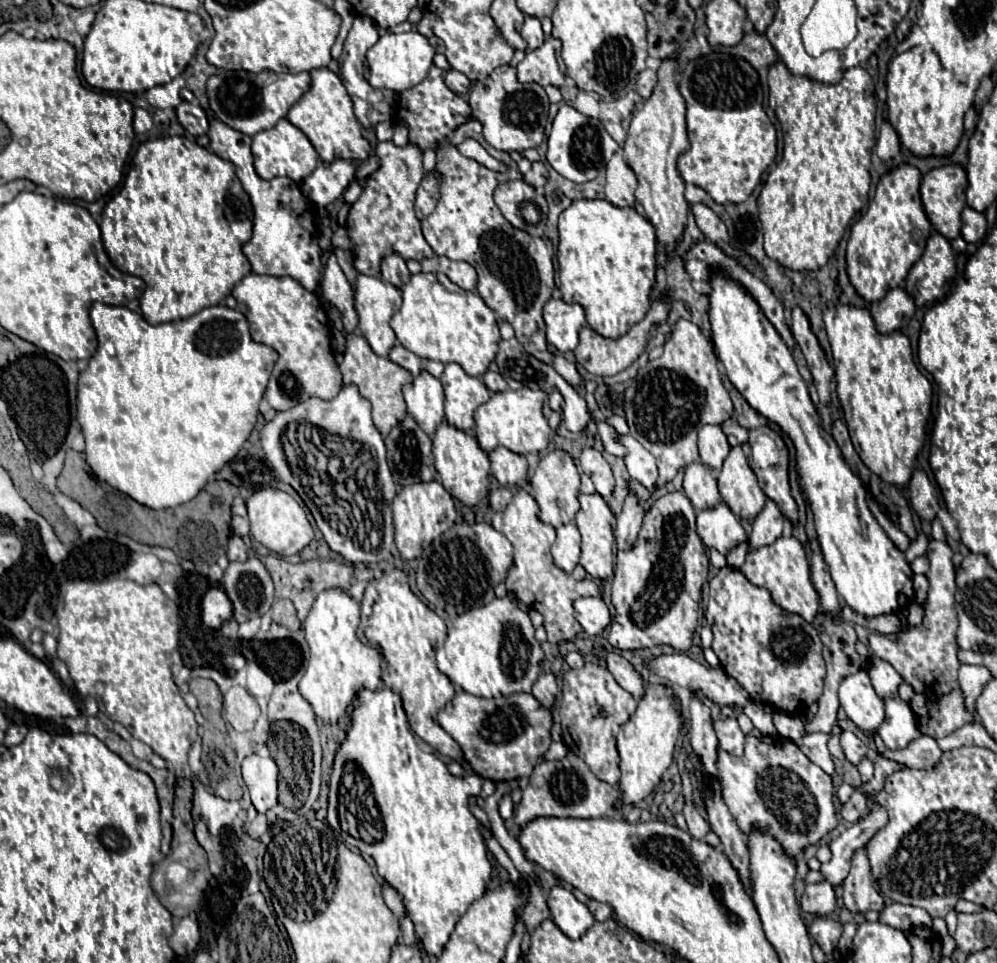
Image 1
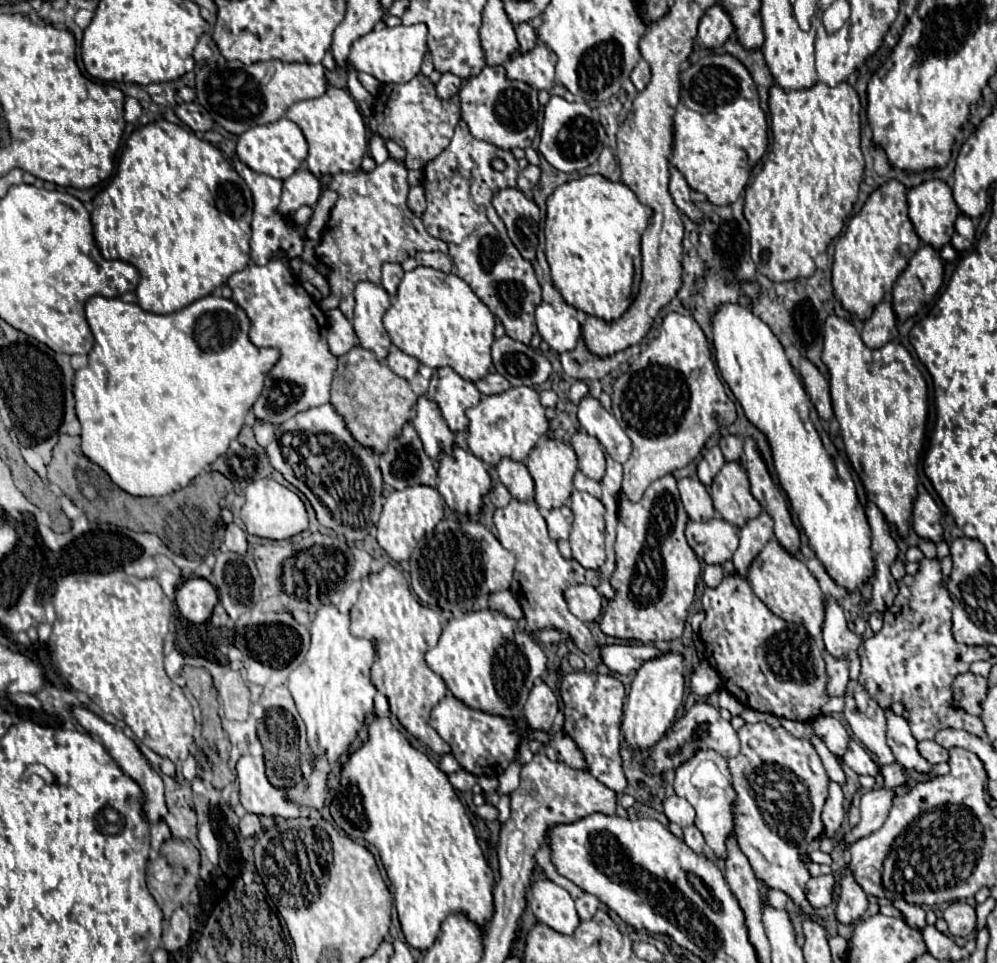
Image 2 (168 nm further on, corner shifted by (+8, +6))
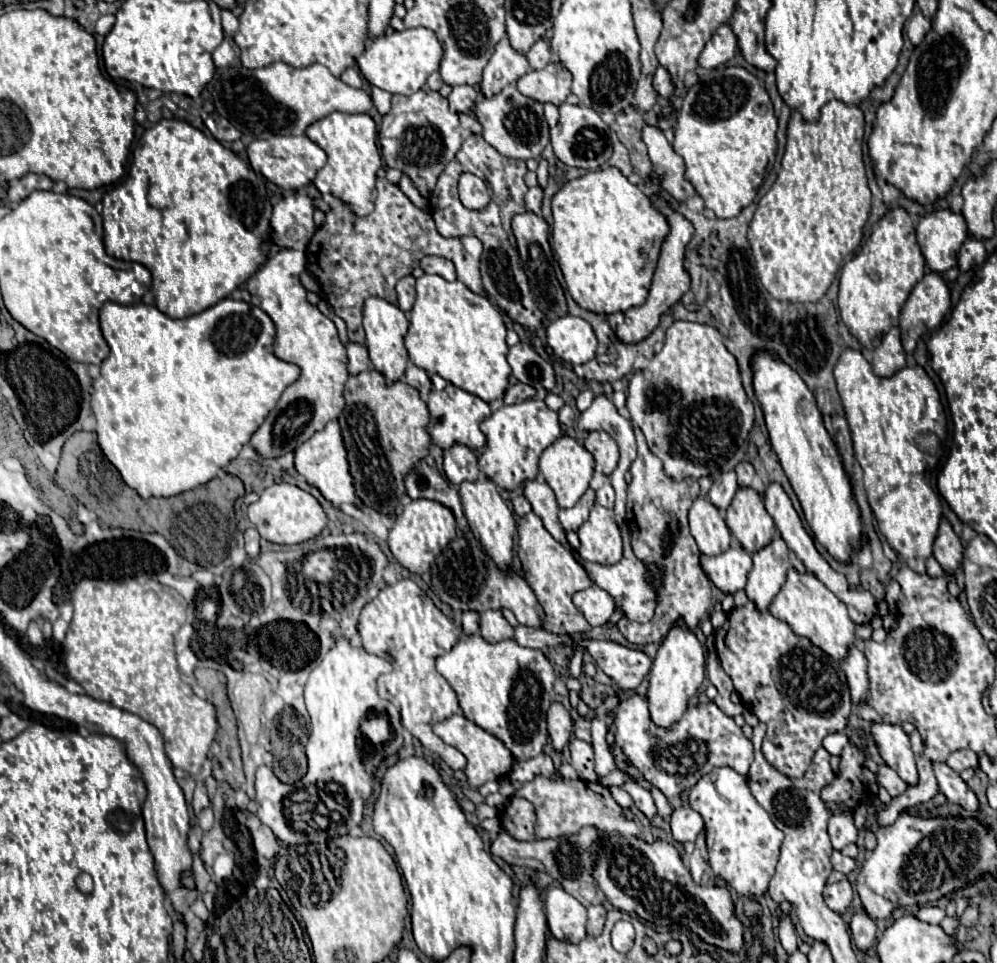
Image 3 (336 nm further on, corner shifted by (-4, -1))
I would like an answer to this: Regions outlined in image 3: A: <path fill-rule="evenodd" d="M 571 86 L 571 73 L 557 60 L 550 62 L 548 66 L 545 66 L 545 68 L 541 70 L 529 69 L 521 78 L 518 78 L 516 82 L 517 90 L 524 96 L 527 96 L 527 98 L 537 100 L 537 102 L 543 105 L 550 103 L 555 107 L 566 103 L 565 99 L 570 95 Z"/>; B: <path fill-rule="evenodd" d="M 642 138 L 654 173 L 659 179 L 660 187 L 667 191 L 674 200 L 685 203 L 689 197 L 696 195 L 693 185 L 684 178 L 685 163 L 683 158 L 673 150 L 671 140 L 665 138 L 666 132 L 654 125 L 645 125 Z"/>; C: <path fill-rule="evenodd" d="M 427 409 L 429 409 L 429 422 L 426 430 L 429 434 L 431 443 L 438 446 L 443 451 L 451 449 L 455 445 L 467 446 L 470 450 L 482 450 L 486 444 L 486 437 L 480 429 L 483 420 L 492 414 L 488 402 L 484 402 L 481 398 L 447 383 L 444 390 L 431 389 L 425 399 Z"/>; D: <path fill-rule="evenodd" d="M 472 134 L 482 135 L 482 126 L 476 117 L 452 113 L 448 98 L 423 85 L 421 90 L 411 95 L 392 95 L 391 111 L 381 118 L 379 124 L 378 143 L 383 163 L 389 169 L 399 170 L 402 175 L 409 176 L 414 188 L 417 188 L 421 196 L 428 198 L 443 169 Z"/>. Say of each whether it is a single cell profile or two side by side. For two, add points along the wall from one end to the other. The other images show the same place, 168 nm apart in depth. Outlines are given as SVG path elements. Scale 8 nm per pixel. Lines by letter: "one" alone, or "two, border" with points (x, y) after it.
A: one
B: one
C: one
D: one

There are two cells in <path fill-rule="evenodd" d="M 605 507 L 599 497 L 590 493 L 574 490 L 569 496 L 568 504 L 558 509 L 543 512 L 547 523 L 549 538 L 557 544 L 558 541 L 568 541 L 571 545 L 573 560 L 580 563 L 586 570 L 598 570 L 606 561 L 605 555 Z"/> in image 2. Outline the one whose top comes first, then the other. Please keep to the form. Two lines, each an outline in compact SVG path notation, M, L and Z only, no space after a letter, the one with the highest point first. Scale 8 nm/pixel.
M574 490L568 506L574 518L568 539L573 560L586 570L598 570L606 561L603 502L590 493Z
M568 504L558 509L543 512L547 523L549 538L557 544L558 541L568 541L572 531L573 512Z

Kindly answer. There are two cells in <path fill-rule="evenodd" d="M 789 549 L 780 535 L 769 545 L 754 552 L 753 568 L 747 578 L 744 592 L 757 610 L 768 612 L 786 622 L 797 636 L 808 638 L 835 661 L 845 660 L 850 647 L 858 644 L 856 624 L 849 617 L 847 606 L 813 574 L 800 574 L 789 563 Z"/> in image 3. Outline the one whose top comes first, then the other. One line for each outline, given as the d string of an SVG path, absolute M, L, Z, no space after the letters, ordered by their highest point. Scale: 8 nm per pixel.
M775 535L769 545L752 555L753 568L748 575L744 592L757 610L768 612L773 599L785 585L791 567L788 555L789 549L780 535Z
M790 567L785 585L773 599L768 611L775 618L786 622L797 636L808 638L812 644L839 663L845 660L850 647L858 644L856 624L849 617L847 606L813 574L800 574Z

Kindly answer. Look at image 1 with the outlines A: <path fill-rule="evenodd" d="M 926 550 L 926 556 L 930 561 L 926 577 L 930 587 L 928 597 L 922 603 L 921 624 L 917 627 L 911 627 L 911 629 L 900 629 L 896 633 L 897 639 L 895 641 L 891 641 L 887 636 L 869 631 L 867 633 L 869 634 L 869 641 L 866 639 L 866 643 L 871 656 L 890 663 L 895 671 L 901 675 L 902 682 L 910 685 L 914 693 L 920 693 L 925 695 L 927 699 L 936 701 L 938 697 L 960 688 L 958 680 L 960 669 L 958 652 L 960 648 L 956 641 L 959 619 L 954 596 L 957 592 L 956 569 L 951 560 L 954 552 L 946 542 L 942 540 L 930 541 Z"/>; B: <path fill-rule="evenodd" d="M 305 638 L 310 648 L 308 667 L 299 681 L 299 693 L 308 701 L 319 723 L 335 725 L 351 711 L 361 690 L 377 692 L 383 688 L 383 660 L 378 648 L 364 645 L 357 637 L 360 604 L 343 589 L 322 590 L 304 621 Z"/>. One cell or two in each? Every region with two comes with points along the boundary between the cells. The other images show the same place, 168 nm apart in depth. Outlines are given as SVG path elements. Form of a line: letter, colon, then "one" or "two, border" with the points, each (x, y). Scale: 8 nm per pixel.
A: one
B: one

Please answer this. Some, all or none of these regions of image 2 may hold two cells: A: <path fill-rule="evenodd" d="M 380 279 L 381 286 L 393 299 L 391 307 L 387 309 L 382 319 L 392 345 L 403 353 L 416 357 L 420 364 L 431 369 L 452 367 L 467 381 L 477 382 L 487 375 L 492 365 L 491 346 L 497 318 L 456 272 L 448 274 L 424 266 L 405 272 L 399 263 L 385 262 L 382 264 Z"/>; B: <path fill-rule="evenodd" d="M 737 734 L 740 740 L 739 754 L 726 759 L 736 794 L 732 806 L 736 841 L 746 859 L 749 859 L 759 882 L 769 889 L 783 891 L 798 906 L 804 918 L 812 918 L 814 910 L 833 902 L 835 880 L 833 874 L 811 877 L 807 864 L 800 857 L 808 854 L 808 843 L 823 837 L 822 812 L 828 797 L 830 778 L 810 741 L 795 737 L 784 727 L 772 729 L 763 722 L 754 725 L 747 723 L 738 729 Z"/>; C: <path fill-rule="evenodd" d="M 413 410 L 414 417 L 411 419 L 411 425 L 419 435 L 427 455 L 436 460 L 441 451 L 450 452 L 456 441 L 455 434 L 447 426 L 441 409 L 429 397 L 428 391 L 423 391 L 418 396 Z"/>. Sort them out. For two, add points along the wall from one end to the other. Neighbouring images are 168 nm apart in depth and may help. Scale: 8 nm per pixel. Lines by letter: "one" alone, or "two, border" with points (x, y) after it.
A: two, border (405, 272), (398, 282), (393, 298)
B: two, border (810, 876), (804, 885), (804, 895), (814, 909)
C: one

